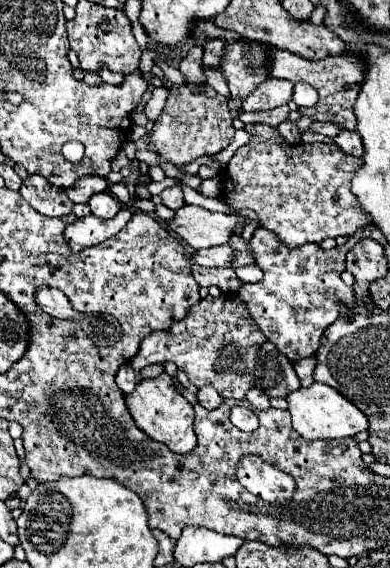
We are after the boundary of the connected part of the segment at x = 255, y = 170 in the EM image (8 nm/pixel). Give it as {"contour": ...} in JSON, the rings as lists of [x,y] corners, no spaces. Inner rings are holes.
{"contour":[[[248,124],[246,130],[258,138],[250,140],[246,146],[238,148],[232,156],[224,180],[226,188],[222,196],[232,204],[234,210],[250,208],[258,214],[258,220],[262,228],[272,230],[284,244],[290,248],[302,246],[306,242],[320,244],[326,238],[338,238],[338,236],[354,236],[360,228],[372,224],[372,218],[368,212],[360,208],[360,202],[356,196],[352,196],[351,180],[354,172],[362,165],[362,159],[356,156],[344,156],[336,144],[286,144],[280,142],[280,134],[274,126],[264,124]]]}

